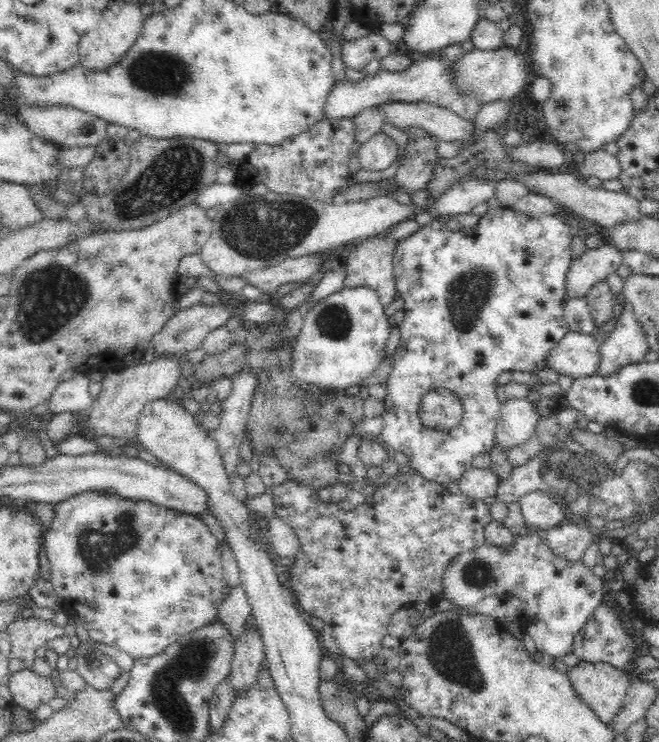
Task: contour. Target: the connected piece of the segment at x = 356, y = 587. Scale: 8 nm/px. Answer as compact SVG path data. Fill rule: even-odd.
M420 473L415 475L398 475L397 477L390 478L384 485L384 488L380 491L374 492L371 498L367 498L363 506L352 508L346 514L338 514L336 520L332 520L330 524L330 530L326 528L326 520L324 516L320 516L320 503L322 502L317 494L315 488L302 485L296 481L284 480L272 487L272 502L274 503L274 517L278 517L284 524L287 524L292 528L296 538L298 538L299 548L295 556L293 556L292 564L288 567L289 573L288 587L292 590L294 600L298 605L298 608L304 613L306 619L311 617L320 618L323 620L323 627L318 631L318 637L320 638L321 646L325 653L339 662L342 658L350 658L352 662L360 665L360 662L374 661L374 658L381 654L384 636L388 634L388 624L392 614L398 610L404 604L409 602L416 603L418 601L428 601L428 603L436 602L443 598L441 578L444 567L458 554L460 551L471 549L472 547L482 544L483 530L486 524L492 522L490 517L490 511L483 501L474 501L474 499L468 499L468 496L464 496L461 492L456 496L452 496L452 493L447 491L448 485L436 484L428 482Z

